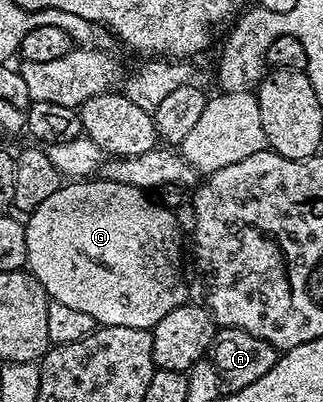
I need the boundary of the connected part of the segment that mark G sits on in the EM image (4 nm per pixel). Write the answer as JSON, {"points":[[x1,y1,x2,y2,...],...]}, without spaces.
{"points":[[73,180,68,184,62,185,60,190,55,192,55,196,47,196,47,200,43,200,43,204,39,204,39,208,32,211,28,215,29,222,25,226,25,235,27,236,27,266,39,280,39,284,43,284,43,288,49,294,50,299,59,304,68,304,70,308,76,308,79,312,87,312,87,316,91,316,101,326,122,326,123,328,143,328,144,330,152,331,155,324,159,324,159,320,163,320,163,316,167,316,167,312,171,312,176,306,186,305,187,298,185,298,185,286,181,283,181,230,177,227,177,218,172,209,168,206,162,206,160,201,154,200,153,202,148,193,143,190,137,190,133,186,127,184,119,184,118,182,111,182,108,180]]}

